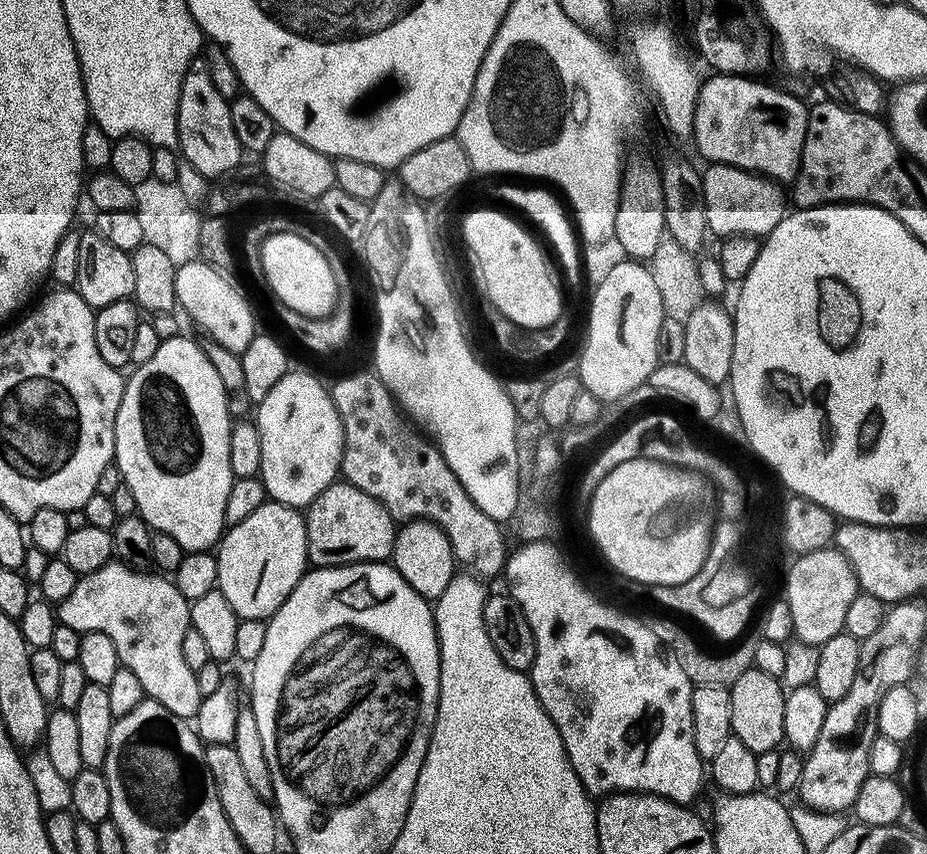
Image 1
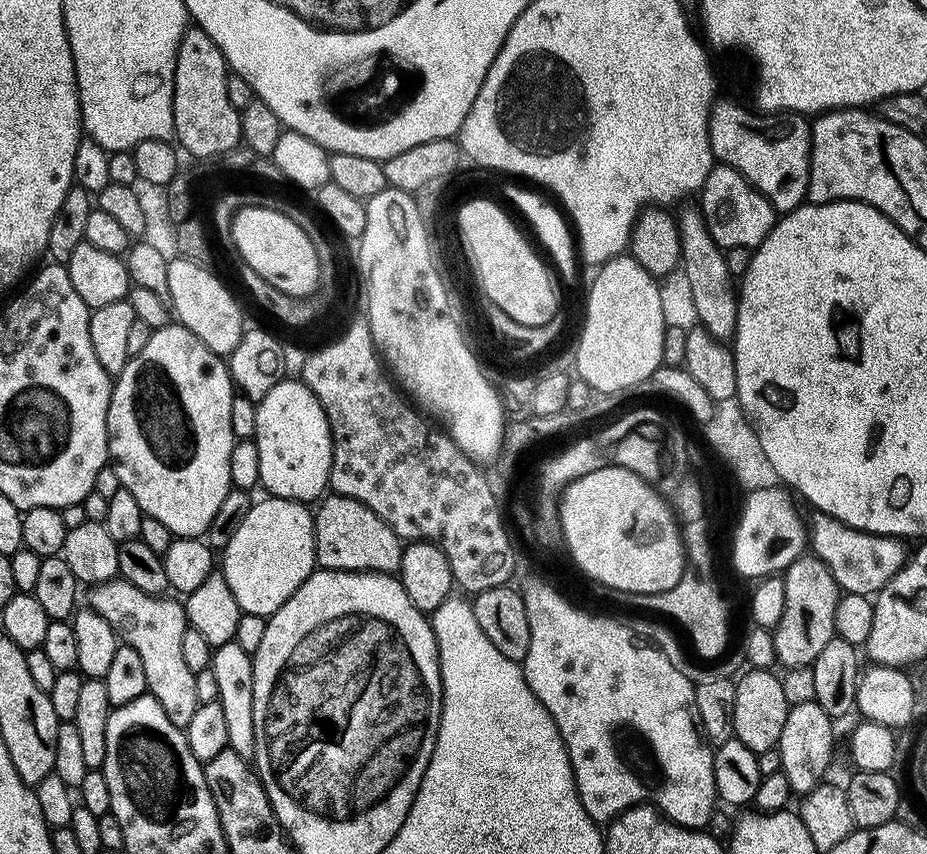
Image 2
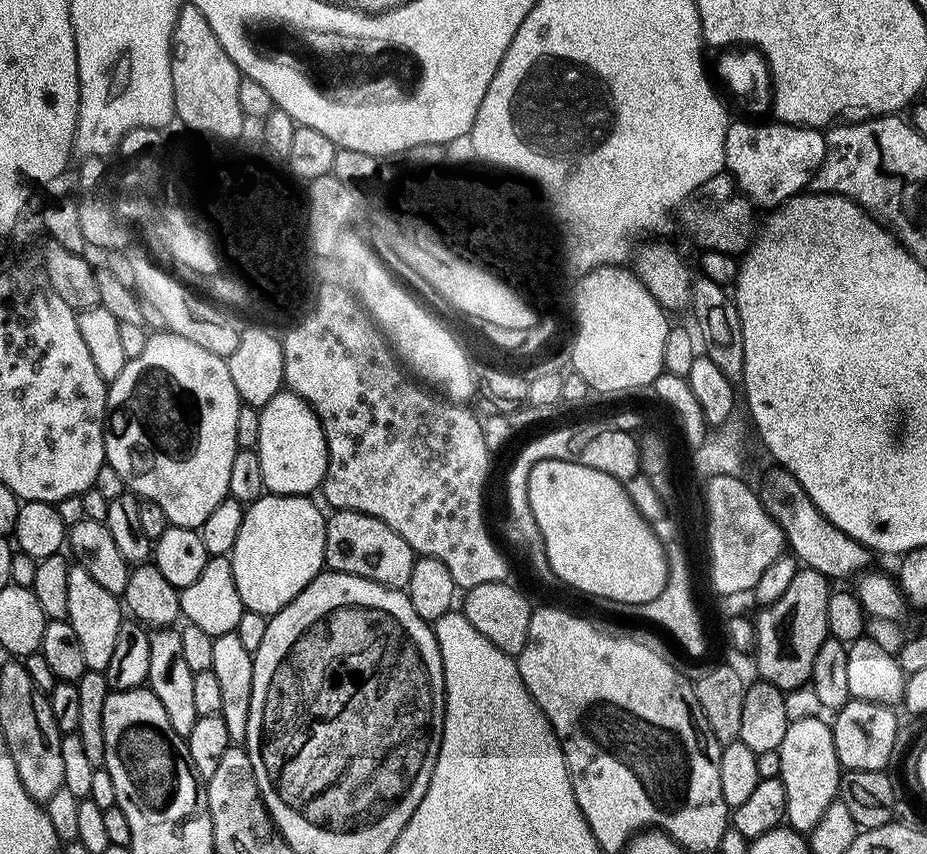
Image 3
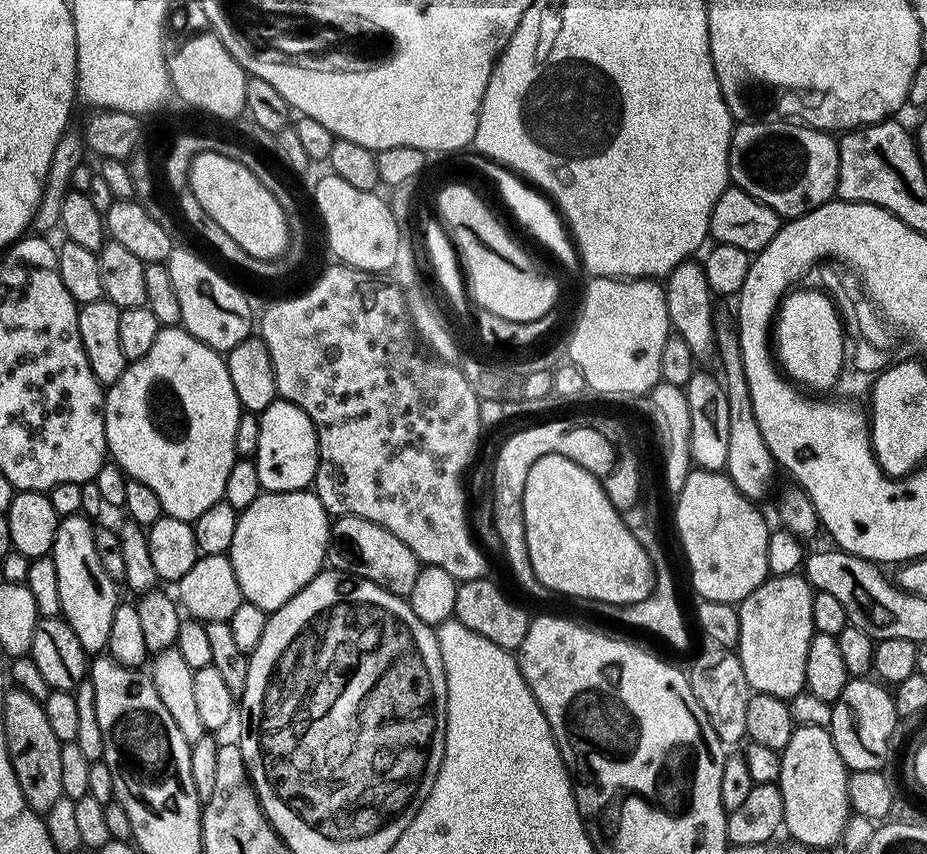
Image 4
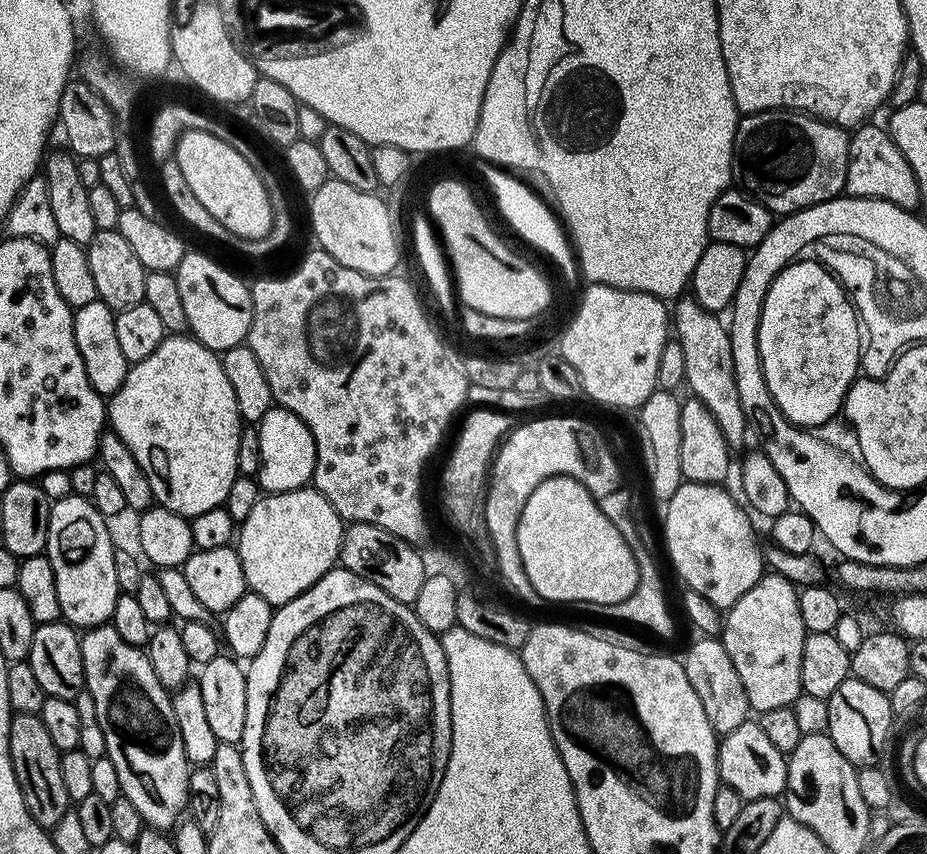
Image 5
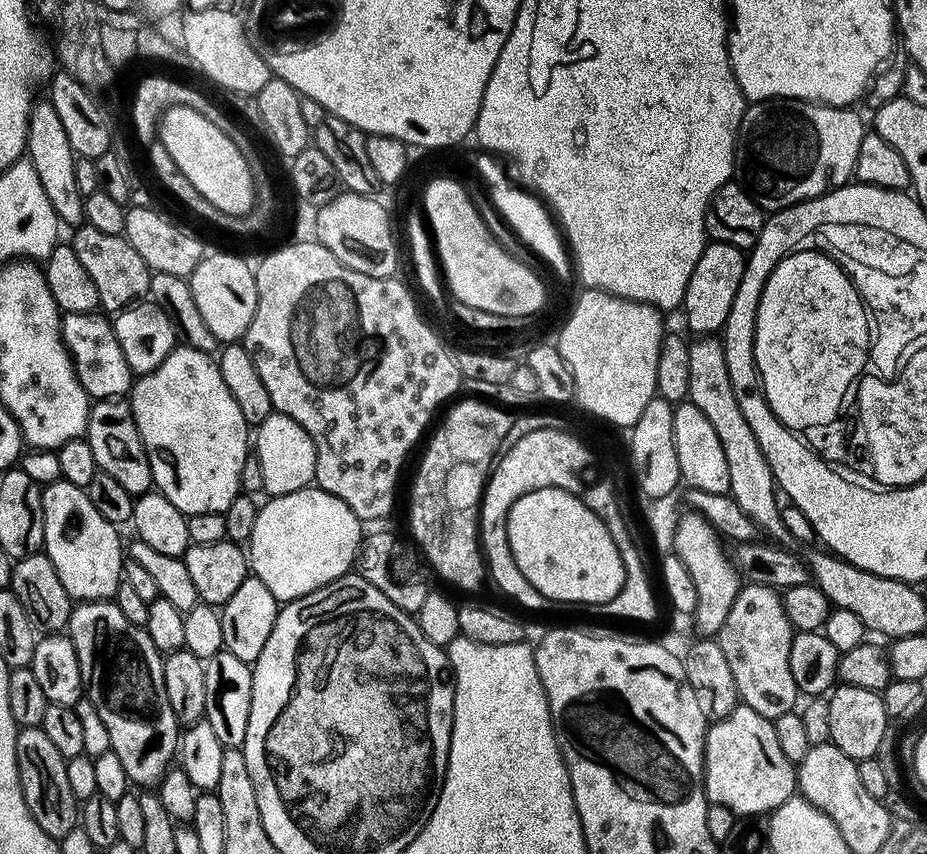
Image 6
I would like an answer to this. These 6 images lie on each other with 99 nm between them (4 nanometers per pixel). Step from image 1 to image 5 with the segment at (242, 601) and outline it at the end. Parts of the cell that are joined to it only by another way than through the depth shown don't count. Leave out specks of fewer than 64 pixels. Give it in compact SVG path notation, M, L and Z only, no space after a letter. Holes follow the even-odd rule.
M315 487L261 495L238 528L238 551L249 589L274 606L298 598L339 561L345 527L334 506Z

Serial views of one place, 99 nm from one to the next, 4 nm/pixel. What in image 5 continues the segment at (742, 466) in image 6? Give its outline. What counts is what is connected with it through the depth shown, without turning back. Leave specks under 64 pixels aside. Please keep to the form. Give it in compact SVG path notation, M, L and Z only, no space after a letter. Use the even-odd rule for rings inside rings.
M680 298L675 301L674 304L674 339L679 342L682 346L682 354L684 354L684 358L686 361L686 388L695 399L701 400L703 404L706 406L708 410L712 414L714 414L714 420L718 422L718 428L722 430L722 438L726 443L728 443L729 449L736 450L736 448L740 448L744 444L744 439L747 438L748 432L750 436L750 425L748 423L748 415L742 410L742 398L738 398L738 382L736 381L736 371L734 370L734 354L732 353L732 337L730 335L729 329L726 327L725 321L724 324L720 321L720 318L717 318L713 313L708 312L704 309L703 306L698 303L698 301L694 298L687 298L688 300L684 300L685 298Z

